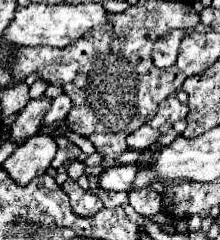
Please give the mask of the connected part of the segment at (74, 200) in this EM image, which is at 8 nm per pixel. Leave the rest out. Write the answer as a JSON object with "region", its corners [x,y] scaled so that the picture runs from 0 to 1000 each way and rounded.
{"region":[[[305,746],[305,754],[286,763],[286,788],[305,796],[305,813],[314,813],[314,829],[323,829],[323,863],[332,863],[332,879],[341,879],[350,896],[432,896],[432,888],[468,863],[459,838],[441,846],[432,871],[414,871],[414,854],[386,854],[386,829],[395,829],[395,821],[386,821],[386,788],[368,788],[359,763],[332,754],[332,746]]]}

